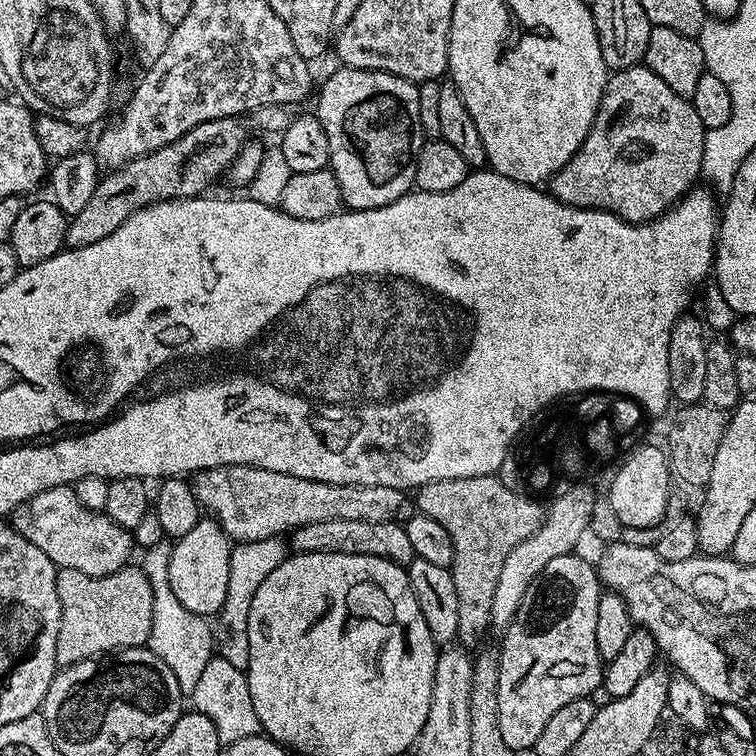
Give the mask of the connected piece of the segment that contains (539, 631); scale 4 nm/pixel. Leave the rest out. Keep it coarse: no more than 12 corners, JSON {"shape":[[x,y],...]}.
{"shape":[[554,558],[498,651],[498,727],[535,749],[601,687],[593,561]]}

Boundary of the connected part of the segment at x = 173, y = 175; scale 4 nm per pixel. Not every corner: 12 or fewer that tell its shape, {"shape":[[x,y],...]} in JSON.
{"shape":[[202,122],[107,173],[65,245],[114,234],[147,204],[205,195],[249,139]]}

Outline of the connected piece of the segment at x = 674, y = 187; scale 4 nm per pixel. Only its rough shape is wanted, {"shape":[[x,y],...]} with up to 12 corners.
{"shape":[[643,66],[613,71],[563,204],[631,224],[697,187],[691,99]]}

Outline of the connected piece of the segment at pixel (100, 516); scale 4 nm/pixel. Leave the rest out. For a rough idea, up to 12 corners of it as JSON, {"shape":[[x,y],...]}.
{"shape":[[66,484],[10,523],[57,569],[114,574],[133,533],[91,512]]}

